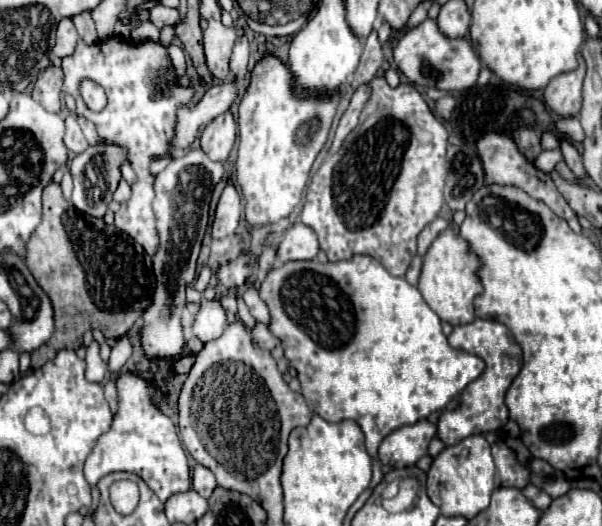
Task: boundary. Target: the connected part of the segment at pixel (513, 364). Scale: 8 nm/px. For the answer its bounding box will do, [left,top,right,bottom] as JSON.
[437,318,523,446]

